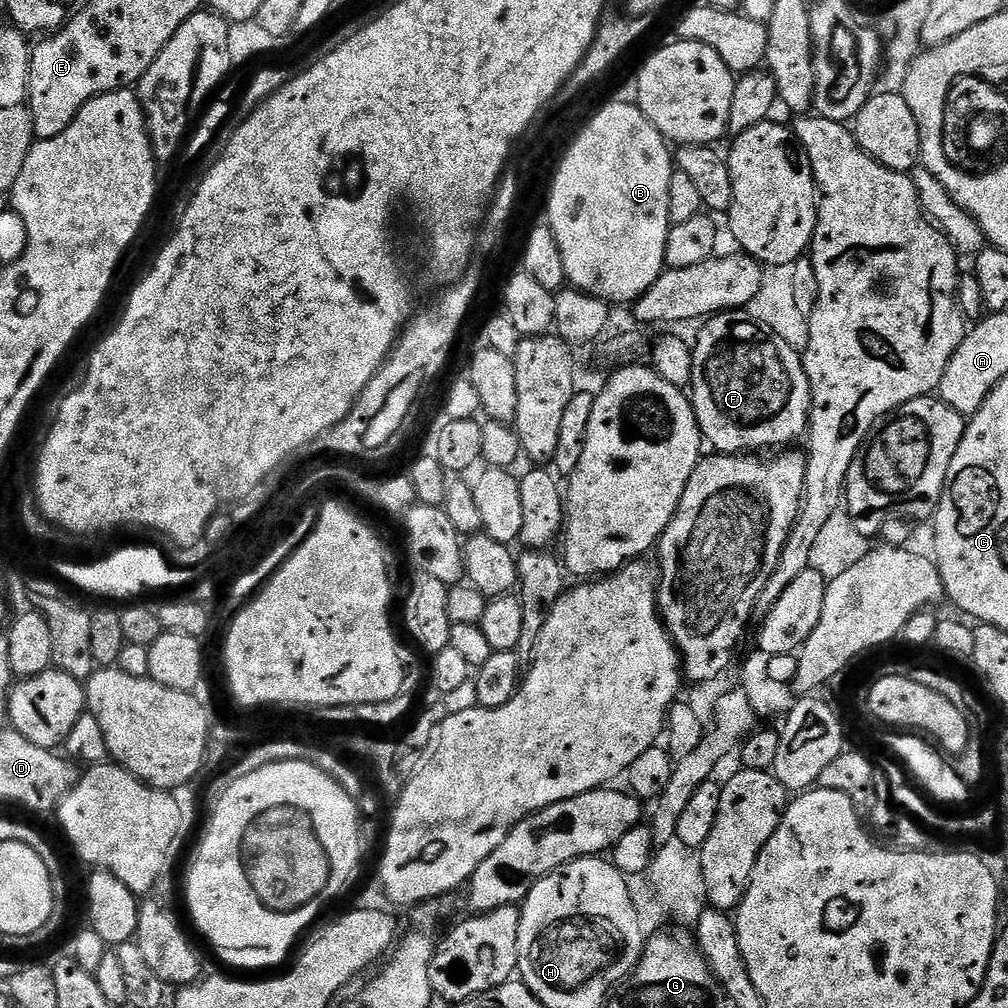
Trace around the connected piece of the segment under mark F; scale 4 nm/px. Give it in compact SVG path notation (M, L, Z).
M728 310L711 317L697 334L696 344L694 340L690 399L700 435L720 454L752 454L760 450L756 448L779 449L795 445L792 443L807 433L808 411L812 409L810 382L804 373L801 353L789 351L787 360L786 348L773 330L740 315L739 311Z

